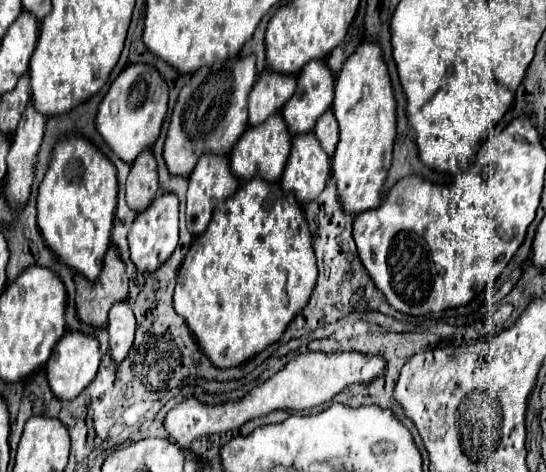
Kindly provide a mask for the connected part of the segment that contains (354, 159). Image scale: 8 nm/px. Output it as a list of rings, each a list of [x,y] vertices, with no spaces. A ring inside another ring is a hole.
[[[363,42],[351,54],[335,82],[333,114],[339,122],[339,144],[331,158],[331,174],[337,182],[337,196],[343,210],[359,214],[375,208],[383,200],[383,186],[391,166],[395,140],[395,98],[381,48],[375,42]]]

